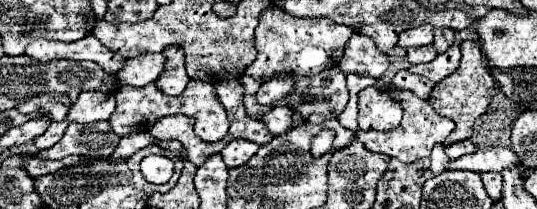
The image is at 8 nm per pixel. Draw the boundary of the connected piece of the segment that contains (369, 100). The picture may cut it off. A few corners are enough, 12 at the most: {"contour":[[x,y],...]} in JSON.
{"contour":[[377,88],[359,92],[359,128],[391,130],[403,108]]}

